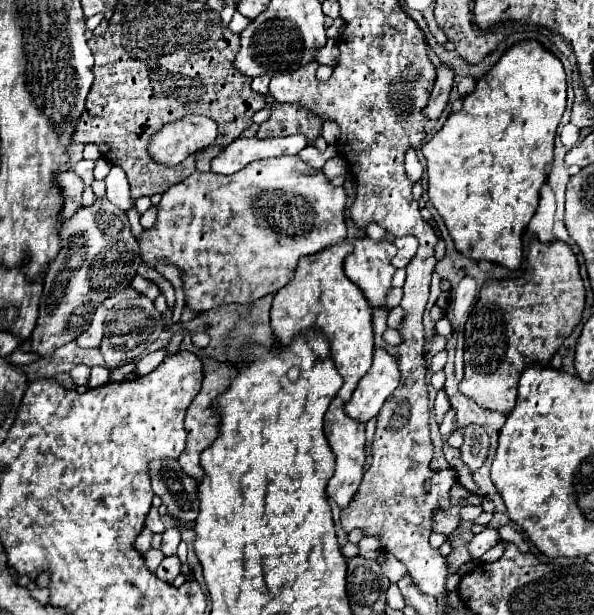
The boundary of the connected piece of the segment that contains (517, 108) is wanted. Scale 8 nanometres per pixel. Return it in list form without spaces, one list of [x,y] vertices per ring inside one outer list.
[[[522,40],[518,44],[514,44],[512,48],[508,48],[500,60],[490,68],[490,72],[486,72],[476,88],[466,94],[462,98],[462,108],[458,112],[452,112],[446,120],[446,124],[442,126],[442,130],[438,130],[424,146],[422,146],[422,154],[426,158],[426,172],[428,172],[428,196],[430,196],[430,202],[434,204],[434,208],[438,210],[438,214],[442,216],[456,248],[472,258],[472,260],[490,260],[490,262],[496,262],[496,264],[502,264],[506,268],[518,268],[520,262],[522,262],[522,232],[524,228],[528,226],[530,218],[534,216],[536,212],[536,206],[538,206],[538,192],[540,192],[540,186],[546,182],[546,176],[550,172],[550,166],[552,166],[552,150],[554,150],[554,136],[556,136],[556,128],[562,120],[562,114],[566,110],[566,74],[564,74],[564,68],[562,68],[562,62],[550,52],[546,50],[538,40]]]

